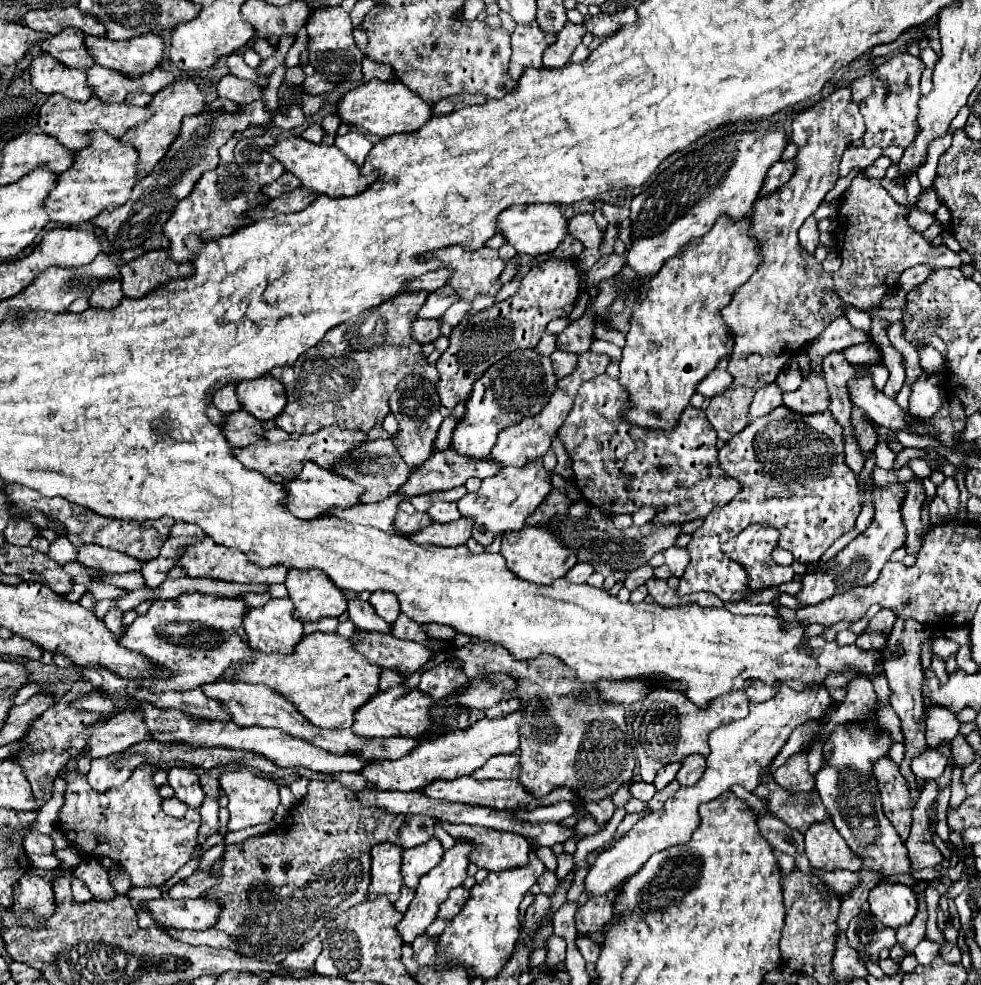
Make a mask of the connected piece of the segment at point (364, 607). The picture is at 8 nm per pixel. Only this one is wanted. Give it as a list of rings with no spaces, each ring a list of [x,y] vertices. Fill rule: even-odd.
[[[349,601],[349,619],[355,623],[357,629],[365,629],[365,631],[371,631],[371,633],[385,633],[385,635],[391,635],[391,629],[393,625],[389,625],[387,621],[383,621],[375,609],[371,607],[371,603],[367,601]]]

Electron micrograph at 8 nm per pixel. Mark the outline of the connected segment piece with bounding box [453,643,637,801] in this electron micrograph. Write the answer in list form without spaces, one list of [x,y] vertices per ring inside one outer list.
[[[475,643],[471,647],[453,649],[453,657],[463,661],[463,669],[469,679],[473,679],[479,673],[505,671],[509,677],[517,681],[519,685],[517,699],[525,713],[521,721],[519,781],[533,793],[533,797],[541,799],[549,795],[553,787],[563,785],[573,789],[585,801],[599,801],[603,797],[611,797],[621,783],[631,779],[637,759],[629,743],[623,705],[605,705],[605,701],[593,701],[593,697],[589,697],[589,701],[581,701],[581,691],[593,693],[593,689],[589,689],[589,685],[585,685],[583,681],[577,681],[577,673],[573,673],[573,669],[569,669],[563,661],[557,661],[557,657],[537,657],[531,661],[517,661],[503,645],[497,643]]]

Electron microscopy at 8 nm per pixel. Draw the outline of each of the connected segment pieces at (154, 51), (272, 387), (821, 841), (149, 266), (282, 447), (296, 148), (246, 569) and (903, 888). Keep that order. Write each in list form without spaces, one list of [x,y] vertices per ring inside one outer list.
[[[148,33],[127,41],[97,39],[89,49],[99,65],[129,77],[139,77],[157,69],[163,61],[163,39]]]
[[[263,375],[237,383],[237,397],[243,409],[259,421],[275,419],[287,403],[285,387],[273,375]]]
[[[829,819],[813,823],[805,831],[805,853],[811,861],[811,867],[835,871],[859,871],[861,859],[849,849],[845,839],[837,833]]]
[[[155,249],[155,251],[147,251],[145,255],[141,255],[139,259],[125,263],[121,267],[121,283],[123,283],[123,293],[127,299],[141,299],[145,295],[149,295],[151,291],[155,291],[157,287],[169,283],[171,279],[181,279],[181,277],[189,277],[189,273],[193,273],[193,265],[191,263],[175,263],[169,253],[165,249]]]
[[[327,427],[313,435],[301,435],[297,441],[289,439],[283,443],[271,443],[267,439],[261,439],[245,449],[235,449],[235,455],[245,467],[255,469],[255,471],[263,473],[265,477],[273,477],[277,473],[283,481],[293,481],[293,477],[297,477],[297,473],[301,473],[301,465],[305,461],[313,461],[313,463],[321,465],[323,469],[333,469],[333,465],[343,461],[353,447],[357,447],[359,443],[365,443],[365,441],[371,441],[371,439],[367,433],[363,433],[359,429]]]
[[[291,137],[291,139],[279,141],[275,147],[269,149],[269,153],[273,153],[273,157],[277,161],[281,161],[289,173],[299,177],[305,189],[309,189],[317,195],[345,197],[345,195],[363,193],[363,189],[365,189],[363,185],[355,185],[355,181],[361,175],[359,167],[349,157],[345,157],[345,153],[341,153],[335,145],[329,147],[323,143],[309,143],[301,137]]]
[[[205,537],[201,543],[187,547],[187,551],[179,557],[179,563],[185,567],[189,577],[211,577],[211,579],[221,579],[221,581],[235,581],[235,583],[283,583],[287,577],[287,567],[275,565],[275,567],[257,567],[247,561],[247,557],[229,547],[217,545],[211,537]]]
[[[883,881],[869,893],[871,913],[887,927],[907,925],[917,913],[917,899],[907,885]]]

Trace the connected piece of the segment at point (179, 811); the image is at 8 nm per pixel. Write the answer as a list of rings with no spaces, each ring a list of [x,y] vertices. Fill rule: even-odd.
[[[176,797],[164,798],[162,803],[162,809],[169,816],[182,818],[187,811],[187,805],[179,801]]]

